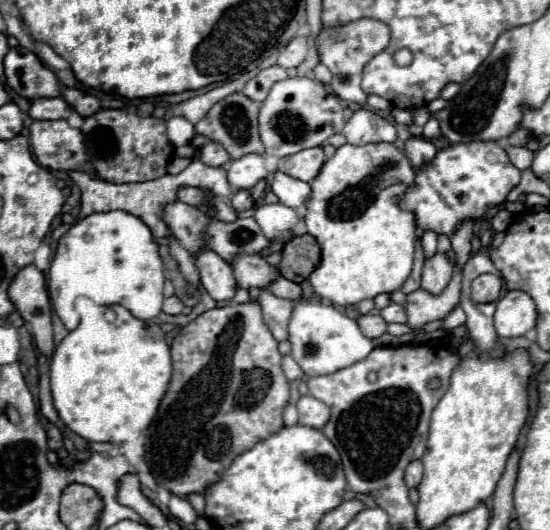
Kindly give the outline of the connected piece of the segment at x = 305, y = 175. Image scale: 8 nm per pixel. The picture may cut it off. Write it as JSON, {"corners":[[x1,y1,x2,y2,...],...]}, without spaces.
{"corners":[[317,146,317,148,309,148,309,150,301,150,293,156,285,156,279,160,279,170,297,178,297,180,303,180,303,182,311,182,321,166,325,162,325,154,323,154,323,148]]}

